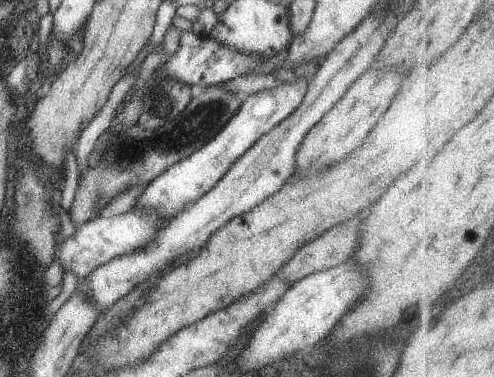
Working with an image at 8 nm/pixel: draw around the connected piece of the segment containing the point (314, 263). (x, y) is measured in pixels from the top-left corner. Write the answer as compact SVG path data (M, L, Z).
M363 212L357 214L355 218L351 217L348 221L340 222L328 231L322 232L313 240L306 242L303 246L300 246L273 276L277 276L286 285L291 286L307 275L330 269L349 260L351 254L357 250L357 230L361 222L359 220L361 216L363 216Z

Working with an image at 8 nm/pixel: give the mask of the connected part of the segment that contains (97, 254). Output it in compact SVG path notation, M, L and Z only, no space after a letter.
M134 206L117 216L104 213L80 224L78 229L72 228L73 235L62 237L54 246L54 259L61 264L63 273L67 271L76 277L83 278L96 266L110 261L111 258L144 247L164 226L162 219L153 212L145 213L144 210L141 211Z

